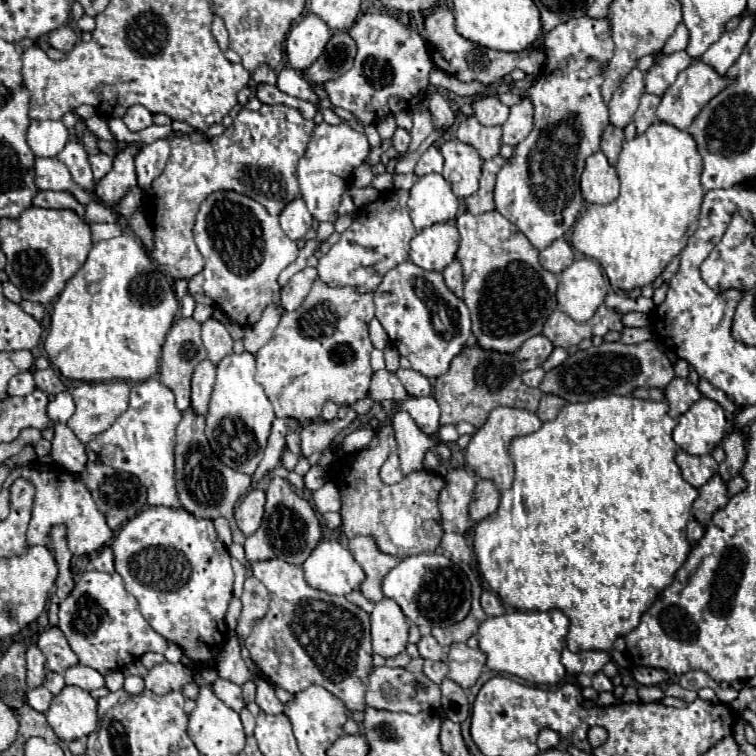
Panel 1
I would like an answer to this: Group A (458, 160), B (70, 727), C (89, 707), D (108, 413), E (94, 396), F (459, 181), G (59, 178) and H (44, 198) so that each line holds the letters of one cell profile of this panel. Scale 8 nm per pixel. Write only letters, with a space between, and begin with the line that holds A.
A F
B C
D E
G
H

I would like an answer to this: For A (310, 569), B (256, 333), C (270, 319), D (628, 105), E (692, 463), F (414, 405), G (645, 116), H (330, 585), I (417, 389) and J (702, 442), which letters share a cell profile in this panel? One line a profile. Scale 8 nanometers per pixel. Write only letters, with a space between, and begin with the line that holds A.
A H
B C
D
E
F
G
I
J

